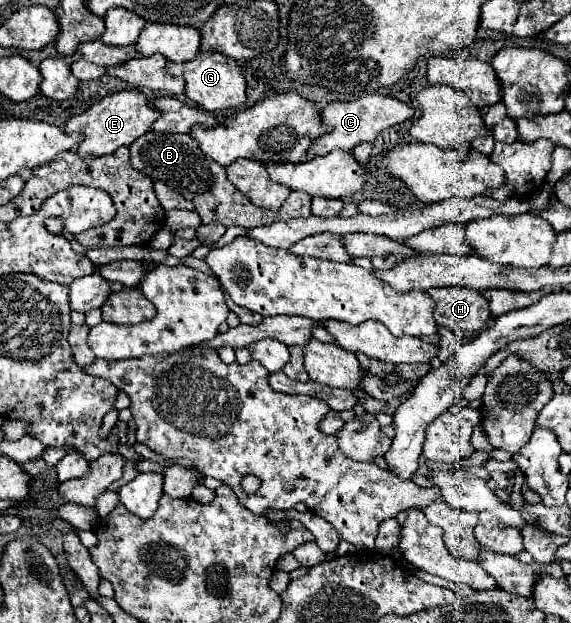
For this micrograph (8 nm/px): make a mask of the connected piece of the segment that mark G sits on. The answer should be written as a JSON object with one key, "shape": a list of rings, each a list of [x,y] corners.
{"shape":[[[198,51],[198,55],[186,63],[170,63],[168,61],[166,71],[170,71],[170,75],[184,77],[186,97],[196,101],[206,111],[234,109],[246,101],[246,81],[242,77],[240,65],[234,59],[230,59],[218,51]]]}

